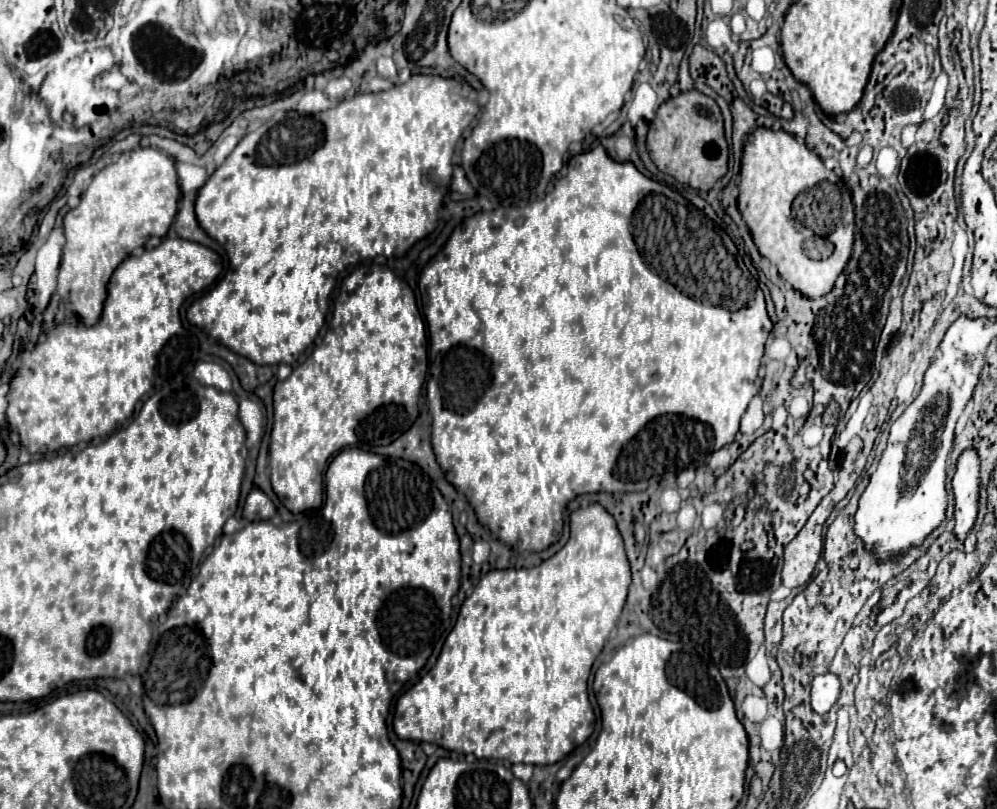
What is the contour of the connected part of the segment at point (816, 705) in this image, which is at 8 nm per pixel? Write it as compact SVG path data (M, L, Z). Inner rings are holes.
M820 674L812 680L812 694L810 704L816 714L826 714L838 700L840 694L840 680L834 674Z

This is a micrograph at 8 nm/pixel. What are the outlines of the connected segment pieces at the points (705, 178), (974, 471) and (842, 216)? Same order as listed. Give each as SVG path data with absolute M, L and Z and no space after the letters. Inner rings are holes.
M698 90L682 92L660 106L656 120L650 124L646 146L660 172L696 190L710 190L728 172L728 142L724 138L722 112L712 98Z
M966 448L956 464L956 474L952 478L956 510L954 510L954 534L964 538L978 516L980 498L980 456L976 448Z
M756 128L744 144L740 180L742 182L738 186L740 190L738 208L752 232L753 241L760 250L762 262L758 268L779 288L782 284L790 284L790 288L798 290L800 294L808 298L826 296L834 288L838 274L844 270L846 262L850 260L852 244L854 244L854 204L842 178L826 170L822 158L814 154L812 150L808 150L808 146L800 142L800 138L784 130L776 132L770 128ZM808 238L830 240L834 250L832 252L810 252L810 246L804 246Z

